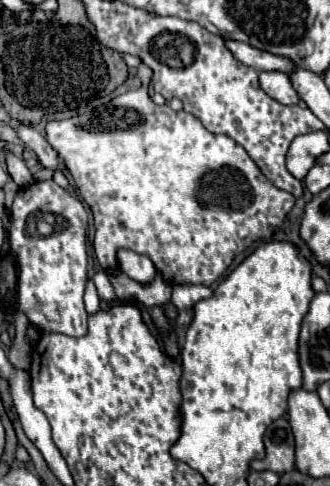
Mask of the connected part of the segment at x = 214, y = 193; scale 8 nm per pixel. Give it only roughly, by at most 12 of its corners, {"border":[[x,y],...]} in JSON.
{"border":[[139,88],[45,124],[95,254],[211,286],[295,198]]}

